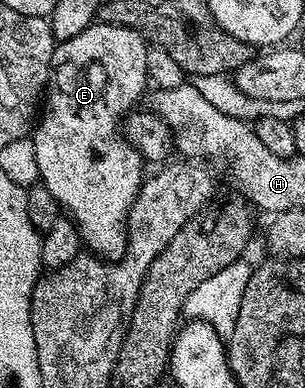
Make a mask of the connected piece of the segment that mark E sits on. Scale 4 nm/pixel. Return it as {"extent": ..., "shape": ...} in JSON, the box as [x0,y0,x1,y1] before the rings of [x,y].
{"extent":[31,21,149,261],"shape":[[[100,21],[90,23],[87,29],[83,29],[83,33],[75,33],[75,37],[60,40],[53,48],[53,60],[49,66],[49,86],[47,88],[49,108],[46,111],[44,108],[40,112],[39,118],[31,131],[31,138],[35,145],[35,162],[39,165],[39,183],[51,191],[55,200],[67,212],[68,218],[73,220],[82,244],[86,248],[90,247],[99,258],[109,259],[105,261],[116,261],[125,256],[125,220],[129,217],[129,210],[143,182],[143,174],[141,175],[141,167],[143,168],[142,157],[123,138],[122,122],[126,115],[138,106],[139,103],[137,102],[141,99],[141,93],[145,87],[147,88],[147,80],[149,78],[149,70],[147,69],[148,52],[147,40],[142,32],[130,27],[123,27],[114,23],[102,23]]]}

